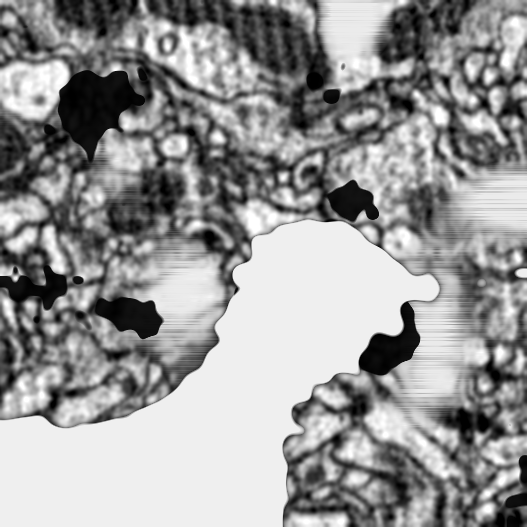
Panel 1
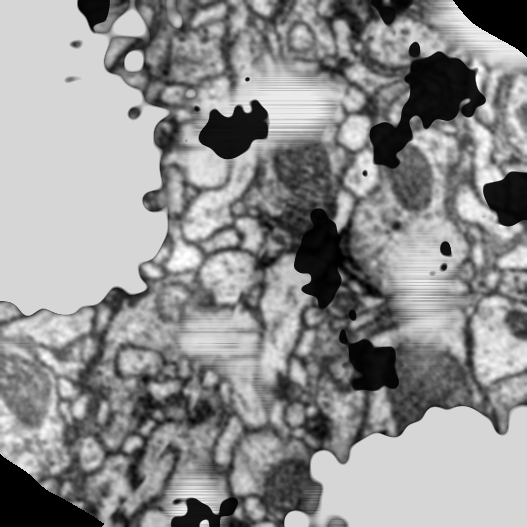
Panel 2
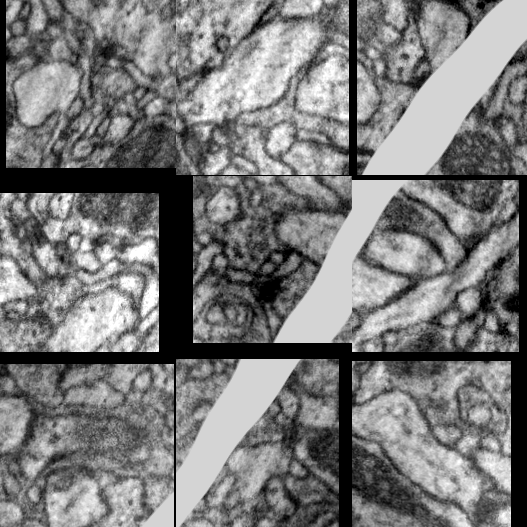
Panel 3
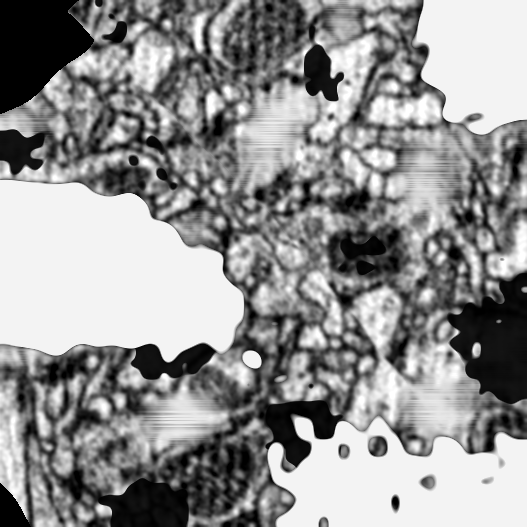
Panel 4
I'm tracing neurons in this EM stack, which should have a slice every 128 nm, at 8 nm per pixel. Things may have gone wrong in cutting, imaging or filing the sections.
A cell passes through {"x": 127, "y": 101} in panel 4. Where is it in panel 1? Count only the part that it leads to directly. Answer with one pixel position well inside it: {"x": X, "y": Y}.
{"x": 314, "y": 470}

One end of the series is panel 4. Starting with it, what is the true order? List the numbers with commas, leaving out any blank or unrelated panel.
4, 3, 1, 2

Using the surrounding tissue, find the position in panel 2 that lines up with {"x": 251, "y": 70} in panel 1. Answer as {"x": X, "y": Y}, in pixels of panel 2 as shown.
{"x": 391, "y": 416}

